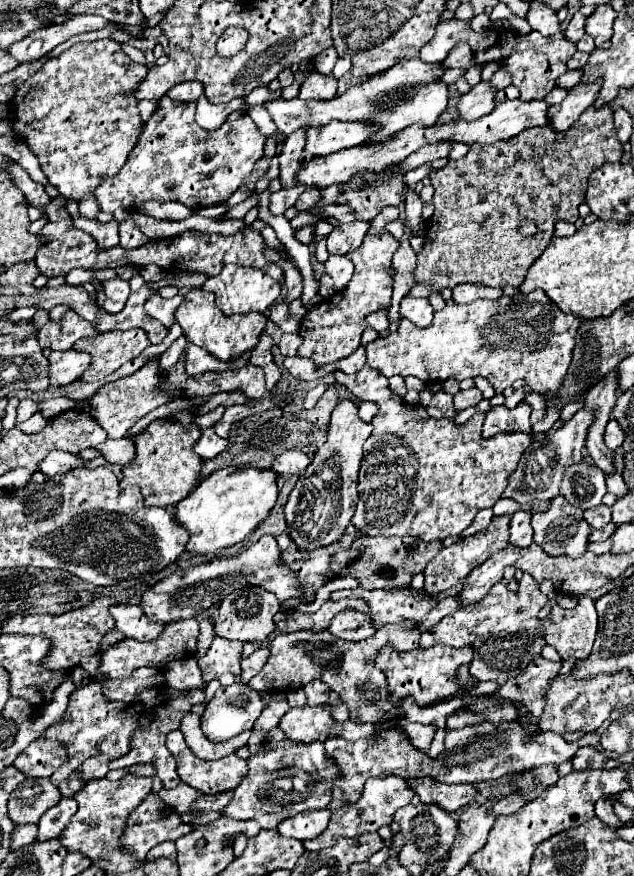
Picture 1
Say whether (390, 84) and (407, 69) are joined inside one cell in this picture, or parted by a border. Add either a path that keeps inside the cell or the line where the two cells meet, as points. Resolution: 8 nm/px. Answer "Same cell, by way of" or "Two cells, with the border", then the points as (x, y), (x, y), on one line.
Same cell, by way of (398, 78)

